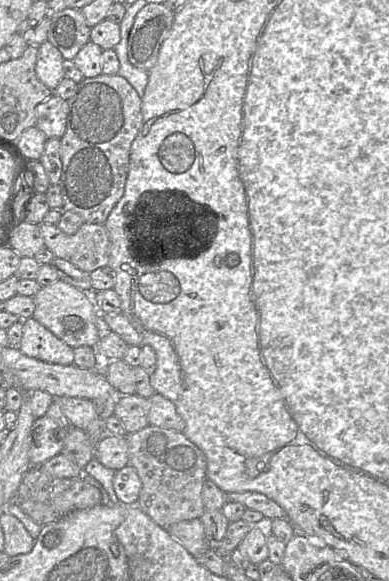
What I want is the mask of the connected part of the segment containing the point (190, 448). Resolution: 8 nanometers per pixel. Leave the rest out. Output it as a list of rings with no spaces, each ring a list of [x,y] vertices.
[[[148,425],[129,434],[128,465],[135,468],[142,483],[137,506],[162,528],[200,518],[205,512],[202,490],[207,480],[207,459],[183,432]]]

